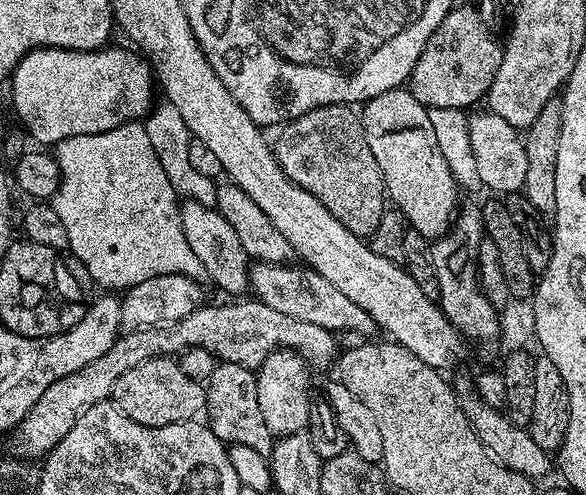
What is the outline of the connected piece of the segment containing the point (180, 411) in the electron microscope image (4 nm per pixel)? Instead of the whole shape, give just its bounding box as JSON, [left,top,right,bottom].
[112,357,205,427]

